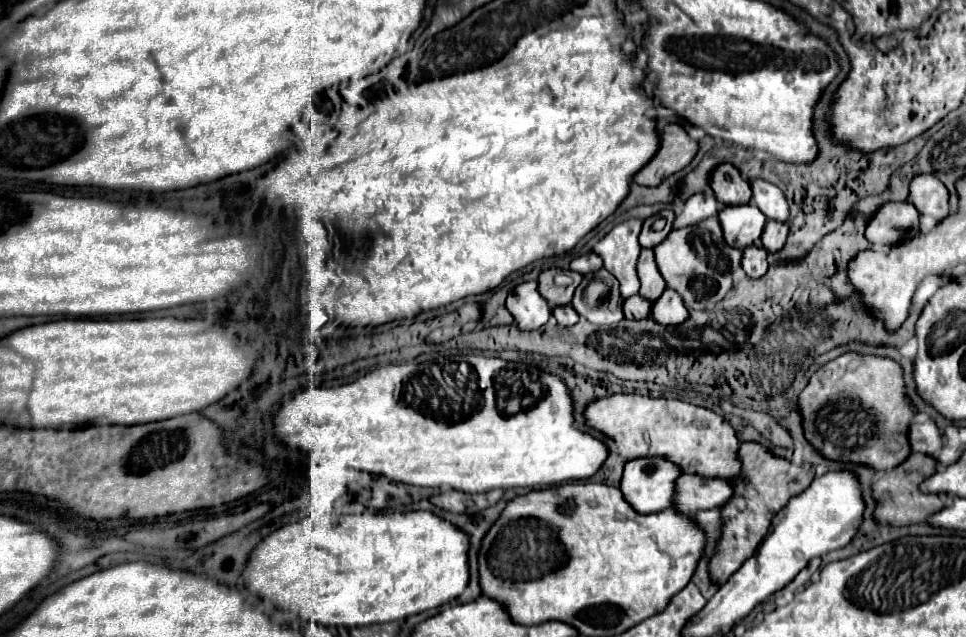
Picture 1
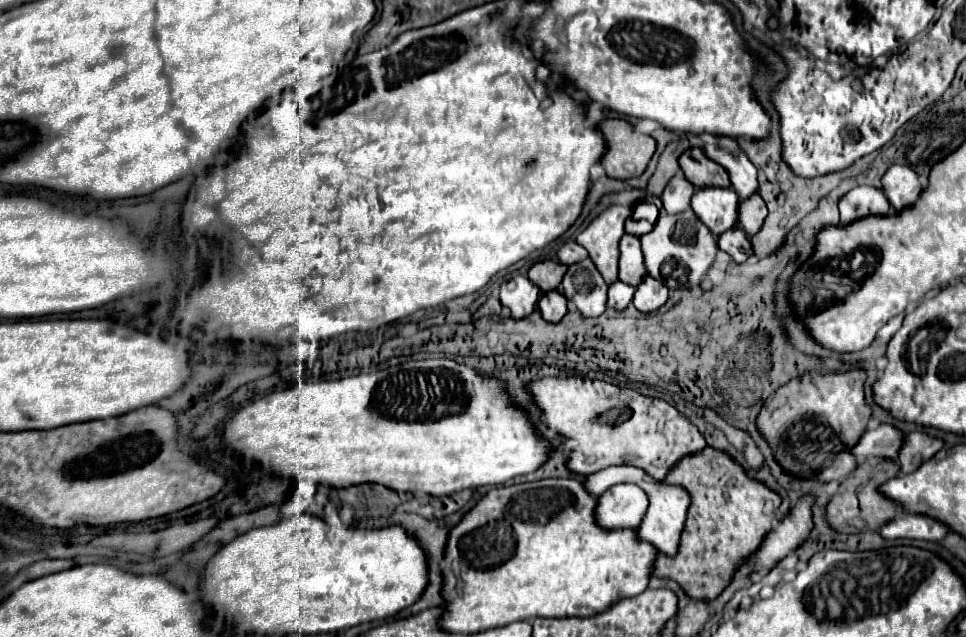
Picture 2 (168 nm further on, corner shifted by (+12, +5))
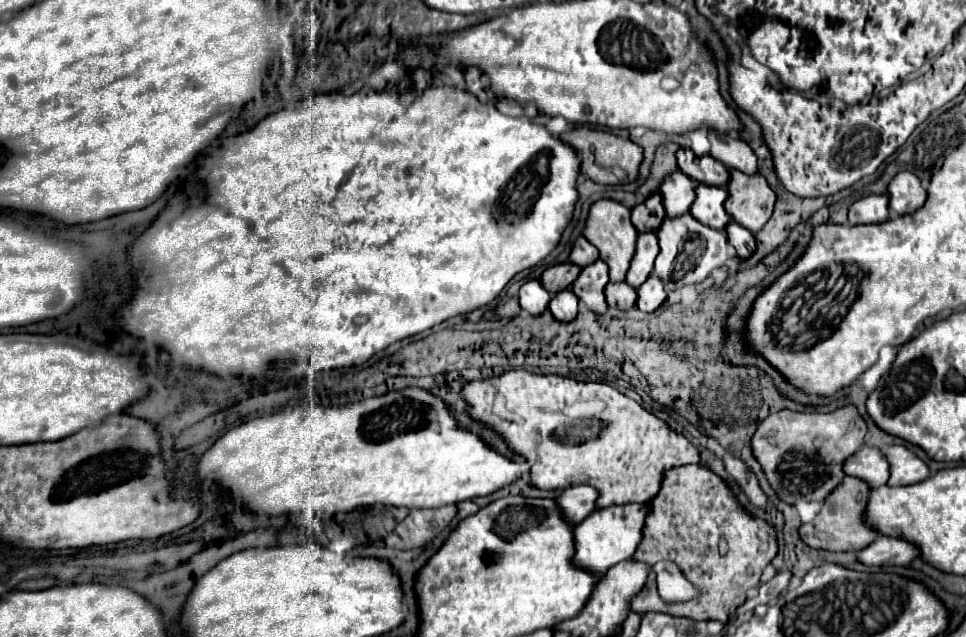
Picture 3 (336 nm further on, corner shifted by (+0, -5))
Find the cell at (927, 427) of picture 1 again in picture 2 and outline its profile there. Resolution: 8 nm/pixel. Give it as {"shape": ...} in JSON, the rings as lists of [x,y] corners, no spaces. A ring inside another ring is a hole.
{"shape":[[[877,425],[875,429],[867,429],[863,437],[853,447],[853,455],[857,459],[863,457],[897,457],[897,449],[901,449],[901,433],[891,425]]]}

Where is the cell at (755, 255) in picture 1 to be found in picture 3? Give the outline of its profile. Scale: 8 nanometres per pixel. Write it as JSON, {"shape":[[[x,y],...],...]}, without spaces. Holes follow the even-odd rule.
{"shape":[[[731,223],[725,233],[727,233],[729,243],[735,247],[735,251],[741,259],[749,259],[749,255],[753,255],[753,251],[757,251],[755,237],[745,227],[741,227],[739,223]]]}

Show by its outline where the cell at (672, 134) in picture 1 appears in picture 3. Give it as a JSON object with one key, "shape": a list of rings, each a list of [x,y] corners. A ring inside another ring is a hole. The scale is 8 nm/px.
{"shape":[[[581,125],[577,129],[573,129],[571,133],[563,133],[559,135],[565,143],[573,145],[581,155],[583,155],[583,175],[587,175],[589,179],[593,179],[595,183],[603,183],[603,185],[621,185],[621,183],[631,183],[639,177],[639,165],[643,161],[643,147],[633,143],[631,139],[601,131],[601,129],[593,129],[587,125]]]}

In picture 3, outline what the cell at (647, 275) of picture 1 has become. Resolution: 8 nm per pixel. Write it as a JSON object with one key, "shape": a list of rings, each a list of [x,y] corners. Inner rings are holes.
{"shape":[[[639,233],[637,249],[635,249],[627,279],[625,279],[631,287],[639,287],[641,283],[645,283],[645,279],[653,271],[653,263],[655,263],[657,253],[659,253],[657,235],[655,233]]]}

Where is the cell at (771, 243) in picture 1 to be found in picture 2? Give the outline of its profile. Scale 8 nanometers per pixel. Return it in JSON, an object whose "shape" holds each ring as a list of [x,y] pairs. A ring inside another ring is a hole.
{"shape":[[[753,193],[751,197],[739,201],[737,211],[739,211],[741,229],[751,237],[753,233],[757,233],[757,229],[761,229],[765,213],[767,213],[767,207],[765,207],[765,201],[761,199],[761,195]]]}

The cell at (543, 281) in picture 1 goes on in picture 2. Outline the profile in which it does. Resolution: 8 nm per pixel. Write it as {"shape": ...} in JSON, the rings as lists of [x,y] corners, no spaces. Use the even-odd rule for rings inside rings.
{"shape":[[[551,259],[539,261],[529,269],[529,281],[533,281],[543,293],[553,291],[561,285],[565,271],[567,271],[567,267],[563,263],[557,263]]]}

